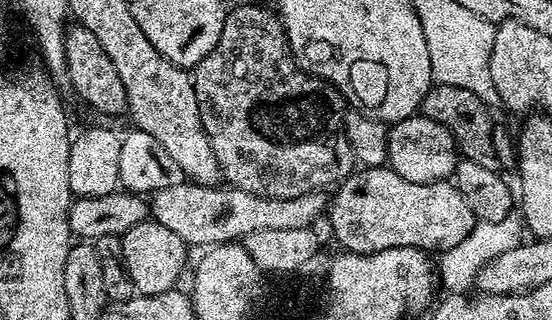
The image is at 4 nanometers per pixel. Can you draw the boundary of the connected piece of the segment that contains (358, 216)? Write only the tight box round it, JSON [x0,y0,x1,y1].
[326,166,478,256]

